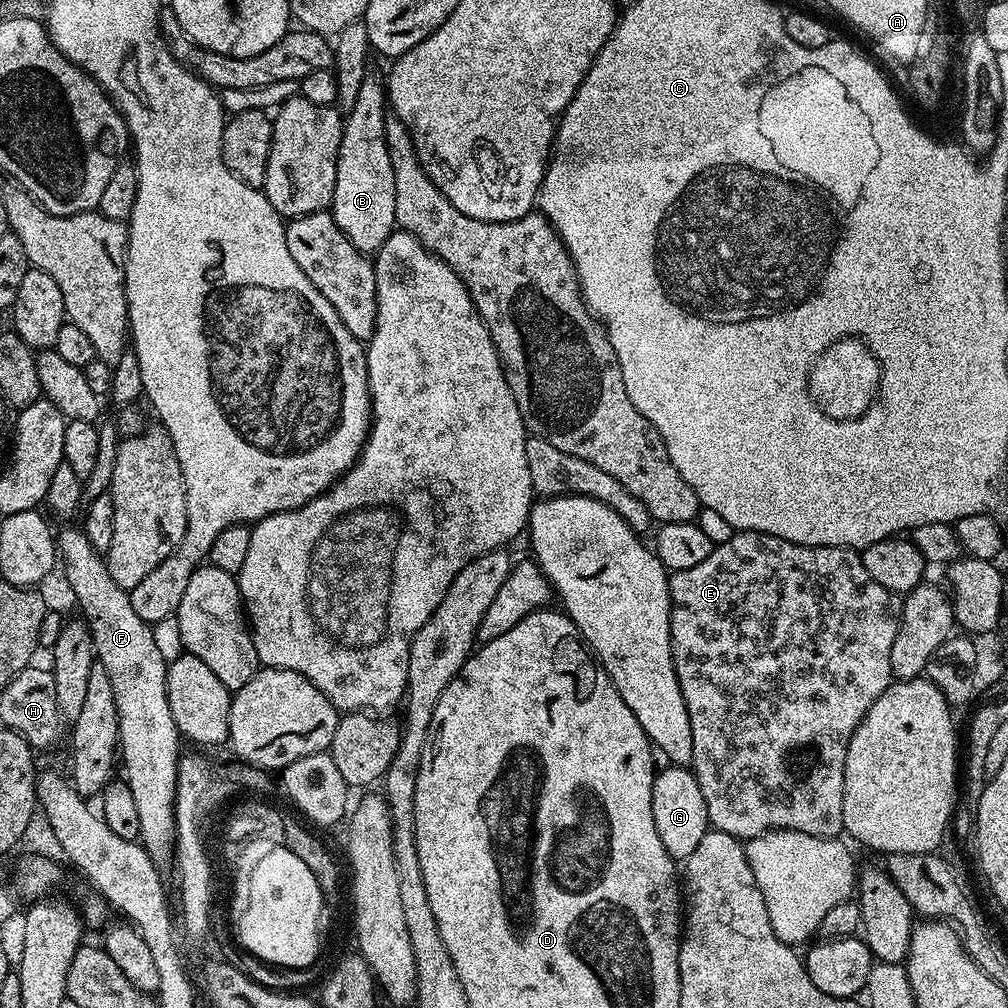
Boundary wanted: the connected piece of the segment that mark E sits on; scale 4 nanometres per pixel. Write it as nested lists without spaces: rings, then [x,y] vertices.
[[[737,531],[732,534],[729,540],[724,540],[715,545],[706,558],[706,562],[701,562],[699,566],[694,566],[690,570],[671,573],[668,585],[672,595],[672,657],[678,674],[678,682],[682,690],[682,698],[686,702],[686,710],[690,714],[690,730],[694,730],[694,758],[690,765],[695,772],[698,782],[702,786],[702,798],[706,798],[706,810],[708,811],[708,823],[717,832],[725,832],[735,836],[741,842],[747,842],[754,839],[755,836],[761,836],[767,832],[775,832],[778,828],[789,828],[802,834],[814,834],[815,836],[839,837],[844,832],[844,823],[842,822],[842,802],[844,801],[844,771],[846,770],[846,754],[850,746],[850,740],[856,727],[862,722],[862,718],[870,710],[870,706],[875,700],[887,690],[888,685],[893,683],[894,677],[892,667],[890,666],[890,650],[894,647],[894,638],[898,638],[900,633],[900,610],[901,601],[897,593],[886,590],[870,574],[864,565],[864,557],[855,548],[835,548],[834,546],[802,546],[790,542],[786,538],[778,538],[774,534],[765,532],[742,532]]]

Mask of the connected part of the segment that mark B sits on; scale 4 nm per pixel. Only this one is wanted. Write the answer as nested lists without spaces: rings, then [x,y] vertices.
[[[370,74],[358,89],[358,98],[354,98],[354,106],[346,110],[343,117],[344,129],[342,142],[338,146],[338,162],[336,163],[336,181],[330,211],[339,229],[342,230],[350,242],[360,252],[375,254],[379,252],[382,242],[390,238],[390,234],[397,227],[394,214],[394,166],[390,166],[390,150],[386,146],[386,88],[383,83],[375,80],[375,75]]]

